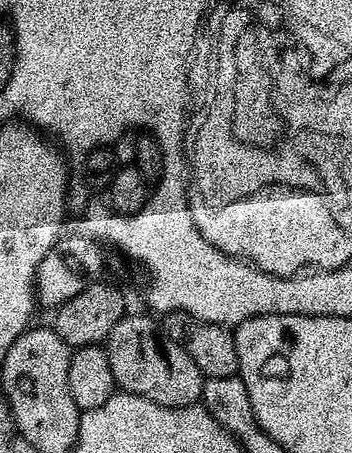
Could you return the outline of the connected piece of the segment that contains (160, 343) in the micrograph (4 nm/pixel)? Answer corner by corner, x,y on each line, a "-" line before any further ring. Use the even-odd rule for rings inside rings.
127,313
122,316
122,320
112,329
112,333
105,341
105,349
108,353
108,365
112,365
112,377
115,384
123,392
136,394
140,397
147,398
148,401
156,402
157,405
165,407
193,407
202,398
202,384
204,376
200,369
196,369
196,361
188,357
185,349
174,342
169,335
160,330
159,324
149,319
151,316
133,315

